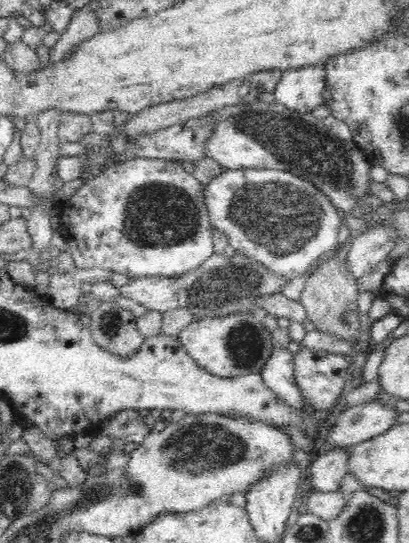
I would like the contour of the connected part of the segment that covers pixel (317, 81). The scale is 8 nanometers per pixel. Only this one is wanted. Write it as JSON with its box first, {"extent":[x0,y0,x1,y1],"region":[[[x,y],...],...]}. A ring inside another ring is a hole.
{"extent":[275,66,327,113],"region":[[[309,66],[283,72],[277,83],[275,101],[295,112],[309,113],[324,103],[327,70]]]}

